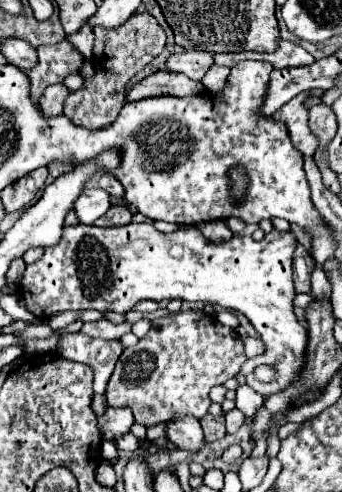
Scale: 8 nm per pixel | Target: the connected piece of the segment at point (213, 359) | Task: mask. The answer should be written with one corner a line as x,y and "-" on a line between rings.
177,312
155,318
149,334
119,356
105,398
109,406
131,408
135,422
147,428
175,420
175,416
201,418
211,404
209,390
237,376
245,358
239,334
219,324
215,316
205,312

